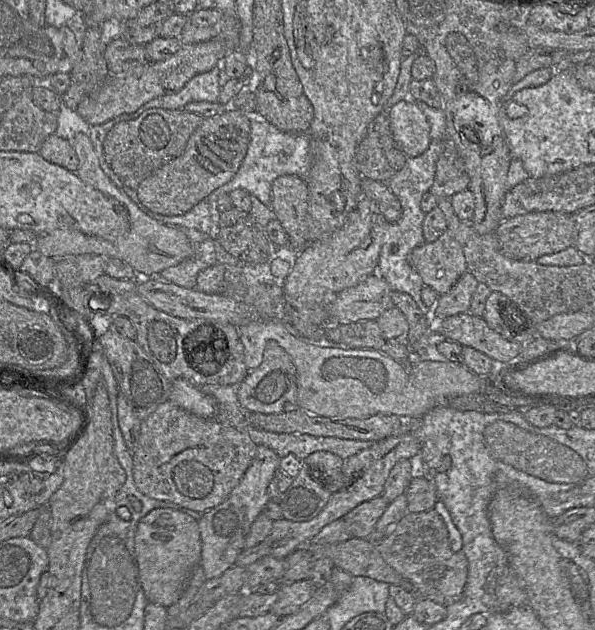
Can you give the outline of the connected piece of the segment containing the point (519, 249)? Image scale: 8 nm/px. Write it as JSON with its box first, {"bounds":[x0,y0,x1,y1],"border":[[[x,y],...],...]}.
{"bounds":[494,211,577,261],"border":[[[553,211],[530,212],[503,219],[494,232],[502,254],[518,261],[535,261],[543,255],[557,253],[574,246],[577,239],[574,214]]]}

